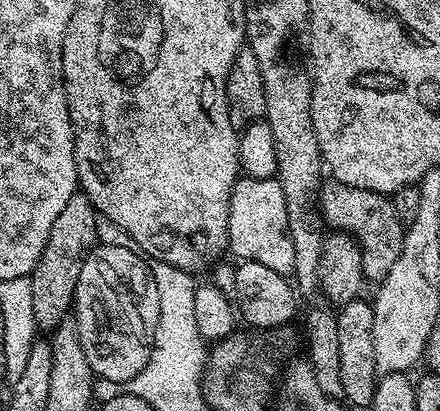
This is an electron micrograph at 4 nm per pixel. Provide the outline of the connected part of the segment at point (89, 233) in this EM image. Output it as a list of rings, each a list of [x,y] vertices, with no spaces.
[[[76,191],[73,197],[69,197],[64,209],[61,209],[60,216],[53,221],[45,249],[42,250],[41,257],[30,274],[32,310],[40,332],[50,333],[63,319],[68,318],[74,306],[75,289],[81,267],[84,265],[85,257],[98,242],[98,218],[98,212],[87,196],[81,191]]]

